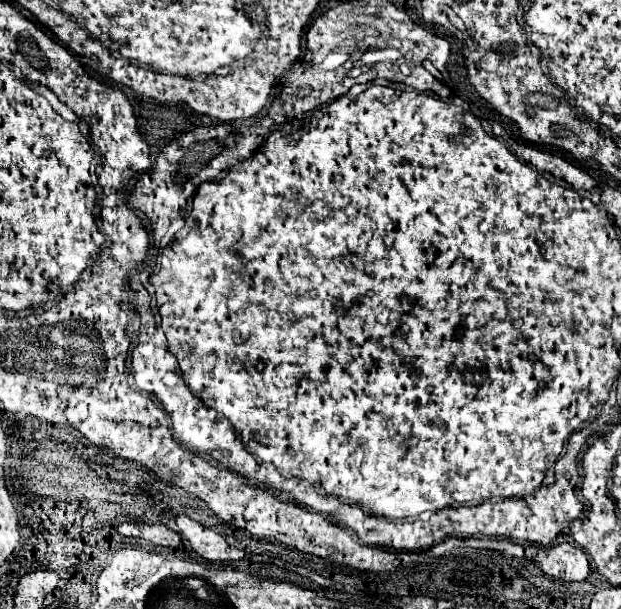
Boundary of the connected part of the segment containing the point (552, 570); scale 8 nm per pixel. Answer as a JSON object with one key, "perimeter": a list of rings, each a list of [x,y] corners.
{"perimeter":[[[561,543],[543,551],[543,555],[537,555],[537,561],[545,569],[545,575],[565,581],[583,581],[591,571],[587,555],[571,543]]]}

